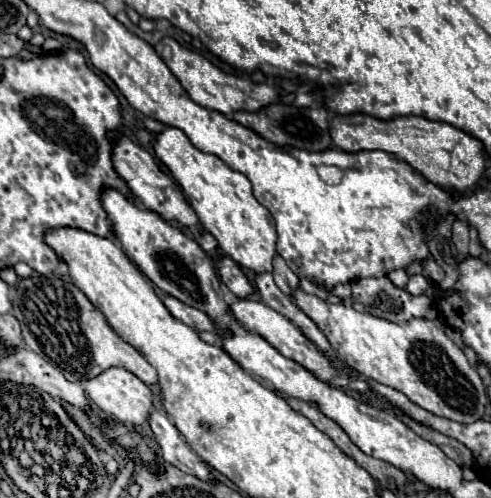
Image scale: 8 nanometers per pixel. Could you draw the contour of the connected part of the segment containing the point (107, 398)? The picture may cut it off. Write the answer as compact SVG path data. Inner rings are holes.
M120 367L106 369L98 377L86 381L84 391L90 397L90 401L96 403L96 407L100 411L104 411L108 417L112 417L128 427L140 427L148 421L148 413L152 407L152 391L134 373L130 373L126 369L120 369Z

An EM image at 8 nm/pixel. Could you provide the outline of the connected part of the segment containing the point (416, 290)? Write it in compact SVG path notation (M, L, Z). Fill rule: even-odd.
M414 275L414 277L410 277L406 291L410 291L410 295L422 295L422 293L426 293L428 287L430 287L430 283L422 275Z

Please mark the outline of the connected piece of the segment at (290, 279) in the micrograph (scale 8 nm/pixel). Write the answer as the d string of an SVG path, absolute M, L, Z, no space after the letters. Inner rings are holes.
M280 255L274 257L274 263L272 263L272 265L274 265L274 271L272 271L274 283L276 283L286 295L290 295L292 289L298 287L298 277L294 275L294 271L290 271L290 267L286 265L286 261L284 261Z

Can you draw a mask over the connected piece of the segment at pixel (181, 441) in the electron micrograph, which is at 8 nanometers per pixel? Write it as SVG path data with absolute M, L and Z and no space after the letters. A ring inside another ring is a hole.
M154 409L150 413L150 421L148 423L150 423L150 429L154 433L154 439L158 441L160 449L162 449L162 457L168 463L176 465L180 471L190 473L190 475L194 475L198 479L206 479L206 481L216 479L210 473L208 465L202 463L198 459L198 455L188 447L184 435L174 427L174 423L168 419L166 413Z

